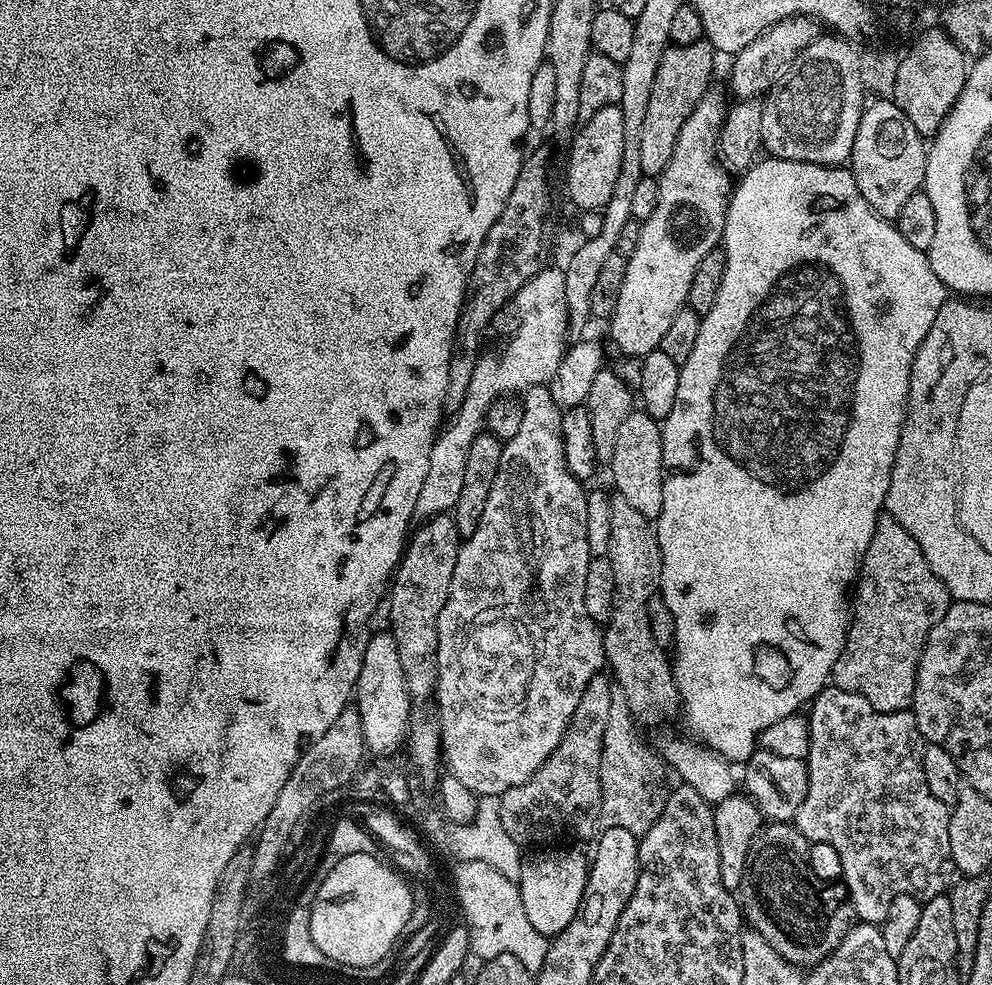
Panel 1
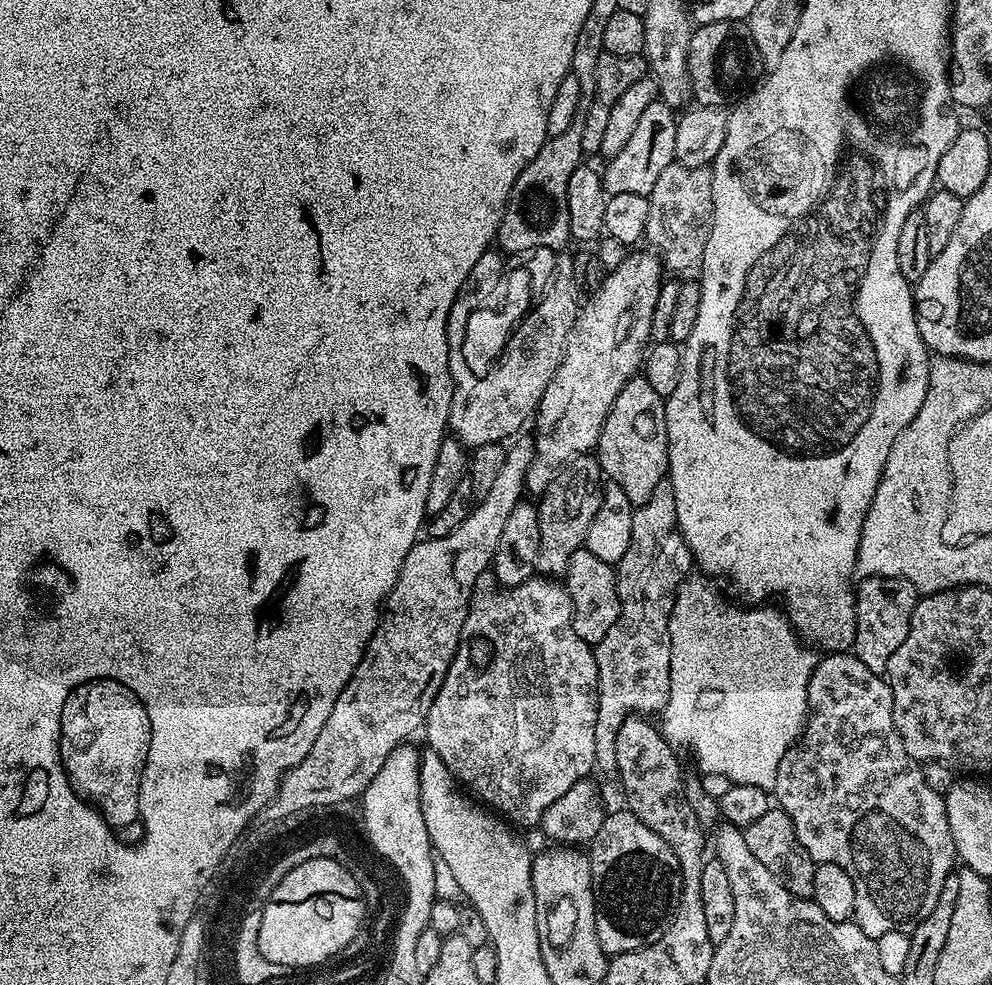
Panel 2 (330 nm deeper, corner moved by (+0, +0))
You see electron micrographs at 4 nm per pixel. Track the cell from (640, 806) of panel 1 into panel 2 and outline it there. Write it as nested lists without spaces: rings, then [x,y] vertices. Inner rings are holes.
[[[664,479],[654,486],[654,494],[646,503],[639,505],[634,511],[634,530],[630,530],[630,546],[626,554],[622,554],[620,563],[615,565],[616,585],[620,599],[618,622],[610,626],[610,631],[602,642],[594,646],[596,665],[598,666],[598,722],[594,726],[595,767],[610,774],[616,772],[615,739],[618,728],[628,716],[633,714],[659,713],[670,694],[670,610],[674,606],[674,598],[678,586],[684,577],[693,571],[692,551],[680,533],[674,502],[674,486],[672,481]]]

